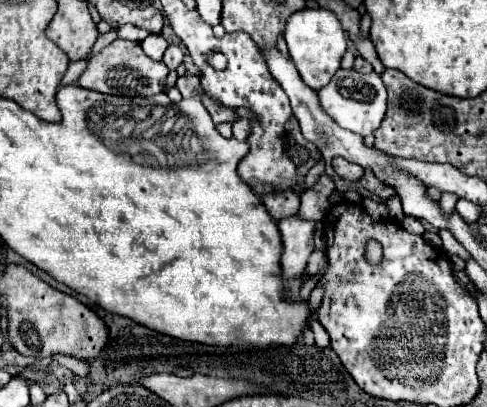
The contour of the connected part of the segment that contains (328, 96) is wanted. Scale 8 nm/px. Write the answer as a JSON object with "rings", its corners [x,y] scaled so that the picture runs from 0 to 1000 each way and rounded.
{"rings":[[[698,170],[682,189],[682,199],[653,224],[653,238],[657,238],[661,268],[698,312],[706,312],[723,327],[735,327],[743,337],[764,332],[780,312],[789,278],[793,278],[793,214],[776,179],[743,184],[743,179],[731,179],[727,170]]]}

